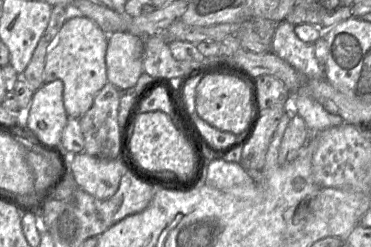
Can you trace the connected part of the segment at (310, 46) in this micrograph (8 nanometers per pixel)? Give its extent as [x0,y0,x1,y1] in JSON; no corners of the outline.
[272,20,325,78]

